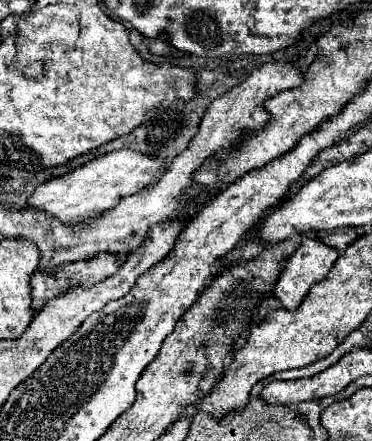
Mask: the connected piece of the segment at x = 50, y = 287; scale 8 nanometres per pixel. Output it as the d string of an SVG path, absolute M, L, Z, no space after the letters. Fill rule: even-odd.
M96 255L96 259L86 259L86 261L80 261L80 263L66 263L64 267L56 267L56 271L34 271L32 275L32 299L34 299L34 307L36 309L42 309L44 303L48 299L52 299L54 295L60 295L64 291L68 291L70 287L76 287L76 285L82 285L82 287L92 287L96 285L98 281L114 275L118 271L118 255Z

